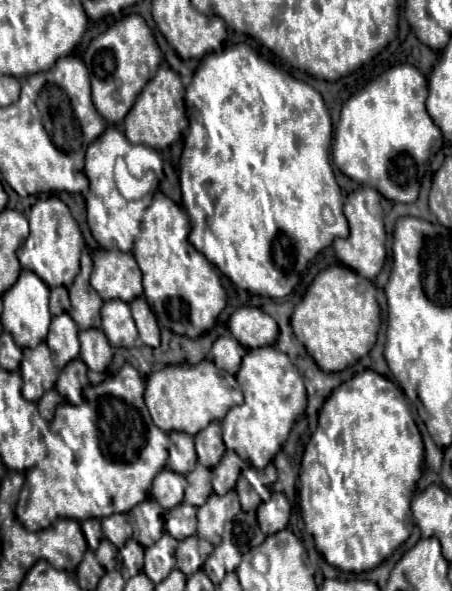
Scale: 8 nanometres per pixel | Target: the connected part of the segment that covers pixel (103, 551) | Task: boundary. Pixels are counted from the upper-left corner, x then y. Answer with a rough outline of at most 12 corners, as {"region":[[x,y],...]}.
{"region":[[101,540],[95,550],[99,564],[107,572],[117,568],[117,548]]}

